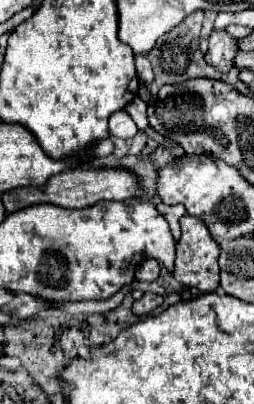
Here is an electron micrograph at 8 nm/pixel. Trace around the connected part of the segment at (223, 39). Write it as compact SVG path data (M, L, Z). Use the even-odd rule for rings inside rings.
M225 30L213 32L209 38L209 50L205 60L215 66L219 72L229 72L233 68L233 60L237 56L237 42Z

